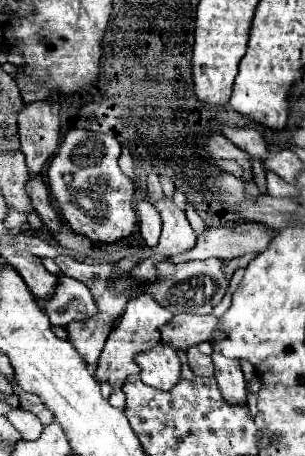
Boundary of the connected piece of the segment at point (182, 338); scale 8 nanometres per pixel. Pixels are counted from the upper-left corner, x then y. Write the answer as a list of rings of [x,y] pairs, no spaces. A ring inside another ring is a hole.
[[[180,313],[160,327],[160,337],[162,337],[162,343],[178,351],[178,349],[188,349],[192,345],[208,341],[214,329],[216,329],[214,315]]]

